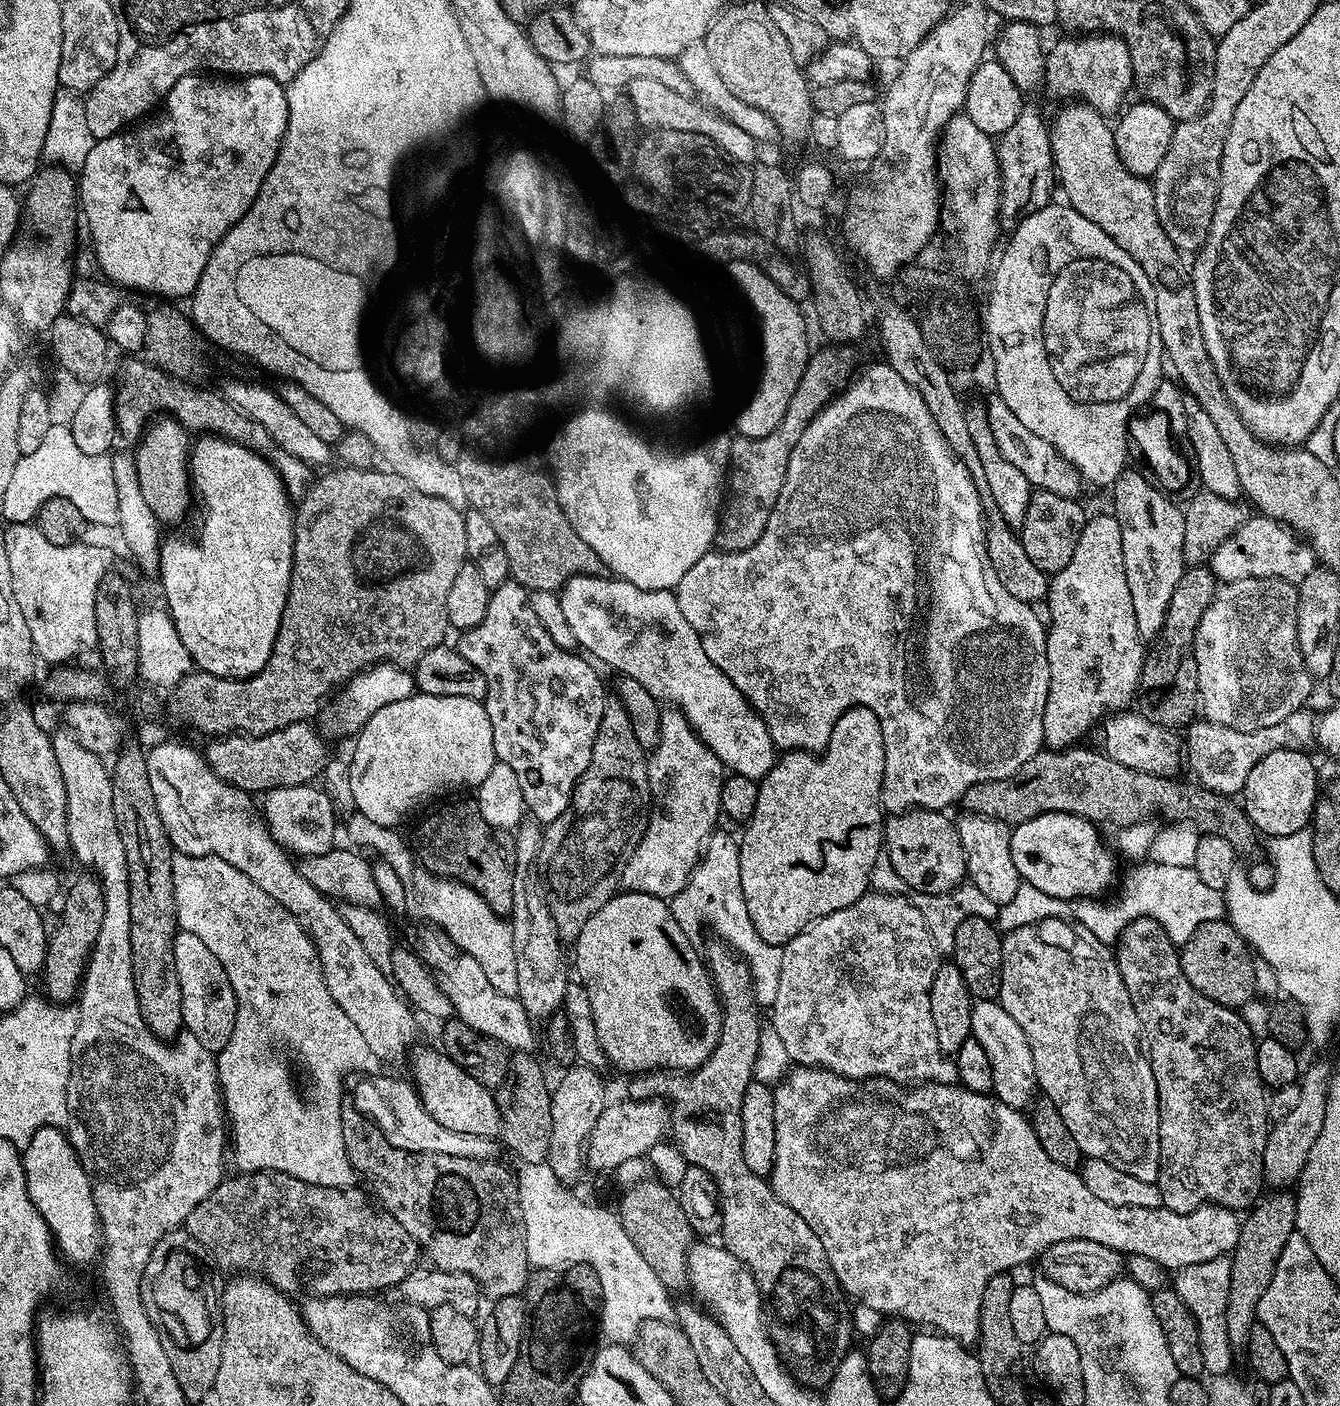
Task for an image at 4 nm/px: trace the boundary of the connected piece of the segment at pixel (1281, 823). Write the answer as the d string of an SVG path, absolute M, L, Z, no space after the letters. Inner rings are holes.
M1299 748L1274 750L1274 754L1266 754L1266 758L1262 758L1262 762L1258 762L1258 766L1254 766L1254 770L1250 770L1250 778L1246 778L1244 783L1242 807L1248 815L1248 821L1252 823L1253 829L1257 833L1265 832L1265 837L1271 838L1302 832L1309 827L1312 812L1316 809L1318 784L1316 788L1316 768L1312 765L1308 754L1307 751Z

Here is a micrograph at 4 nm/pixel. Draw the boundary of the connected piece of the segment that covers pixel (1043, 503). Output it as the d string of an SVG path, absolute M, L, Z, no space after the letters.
M1045 488L1033 491L1030 506L1026 506L1026 518L1022 520L1018 535L1030 562L1034 562L1038 570L1055 574L1068 565L1070 558L1074 558L1078 538L1082 538L1084 523L1089 518L1089 513L1084 512L1080 502L1079 499L1054 494Z

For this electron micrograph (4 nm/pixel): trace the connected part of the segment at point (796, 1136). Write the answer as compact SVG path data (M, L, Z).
M796 1066L775 1085L772 1097L776 1127L776 1157L770 1177L772 1189L779 1200L794 1210L794 1214L806 1218L810 1230L818 1234L841 1289L853 1301L856 1299L858 1303L865 1304L872 1312L899 1314L909 1325L924 1324L920 1326L933 1333L949 1336L965 1346L975 1345L980 1338L980 1307L986 1282L990 1282L990 1278L999 1272L1008 1272L1019 1264L1030 1263L1032 1259L1033 1263L1052 1244L1063 1240L1089 1240L1128 1256L1154 1258L1154 1262L1161 1264L1165 1270L1175 1270L1229 1255L1238 1242L1241 1217L1231 1208L1224 1208L1220 1204L1203 1204L1192 1212L1171 1212L1163 1206L1110 1206L1110 1202L1102 1202L1102 1198L1097 1198L1087 1188L1086 1182L1082 1182L1079 1171L1058 1166L1058 1162L1054 1162L1050 1154L1042 1150L1042 1142L1038 1142L1034 1134L1031 1119L1021 1109L1006 1106L1006 1102L997 1100L995 1095L971 1092L959 1083L905 1086L883 1078L847 1080L845 1076L827 1072L825 1068Z

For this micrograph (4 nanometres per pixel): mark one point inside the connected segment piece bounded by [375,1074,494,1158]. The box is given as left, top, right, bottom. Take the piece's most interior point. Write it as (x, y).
(415, 1131)

